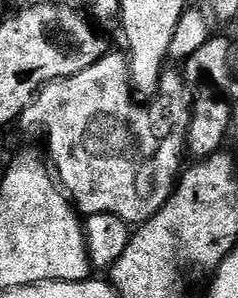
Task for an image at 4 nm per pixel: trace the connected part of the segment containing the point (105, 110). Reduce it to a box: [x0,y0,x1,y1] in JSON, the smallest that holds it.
[20,52,194,224]

